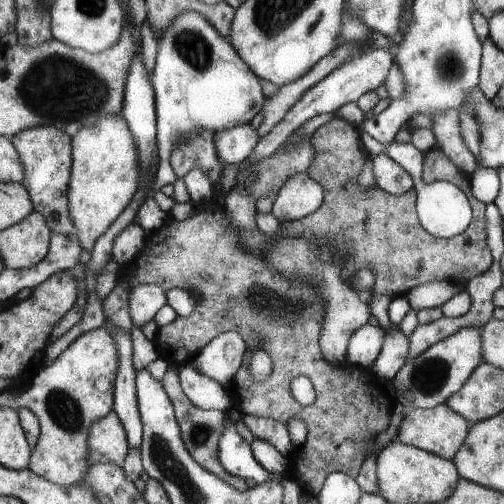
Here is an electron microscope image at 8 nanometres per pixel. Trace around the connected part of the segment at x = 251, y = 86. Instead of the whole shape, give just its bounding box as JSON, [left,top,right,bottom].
[152,10,264,160]

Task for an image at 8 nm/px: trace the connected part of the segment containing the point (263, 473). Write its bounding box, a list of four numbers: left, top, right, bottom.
[218,421,271,485]

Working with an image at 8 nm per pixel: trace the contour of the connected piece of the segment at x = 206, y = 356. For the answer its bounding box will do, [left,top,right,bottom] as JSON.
[190,331,247,385]

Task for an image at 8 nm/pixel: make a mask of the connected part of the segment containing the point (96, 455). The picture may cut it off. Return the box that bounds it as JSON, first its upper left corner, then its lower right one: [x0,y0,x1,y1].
[89,412,131,466]

